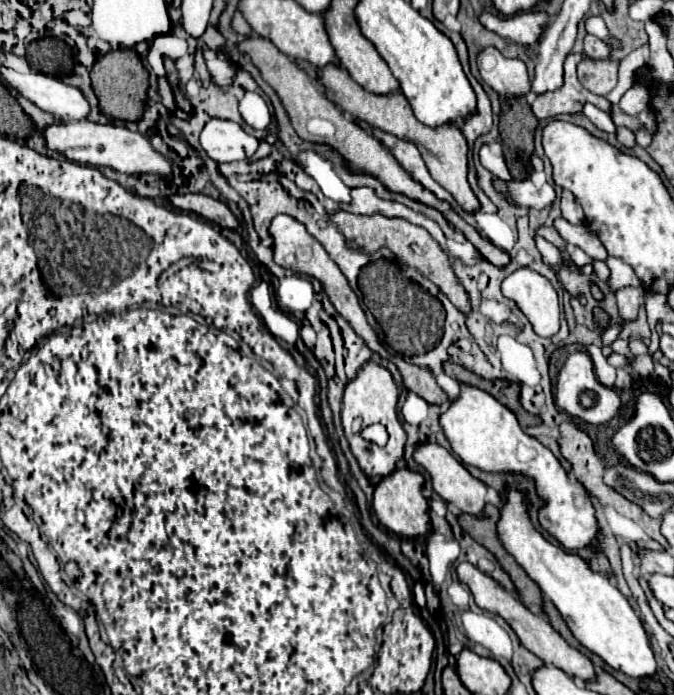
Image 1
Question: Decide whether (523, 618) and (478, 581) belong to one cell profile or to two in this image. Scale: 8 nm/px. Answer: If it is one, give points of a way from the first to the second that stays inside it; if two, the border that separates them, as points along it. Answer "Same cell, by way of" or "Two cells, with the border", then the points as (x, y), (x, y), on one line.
Same cell, by way of (499, 602)

